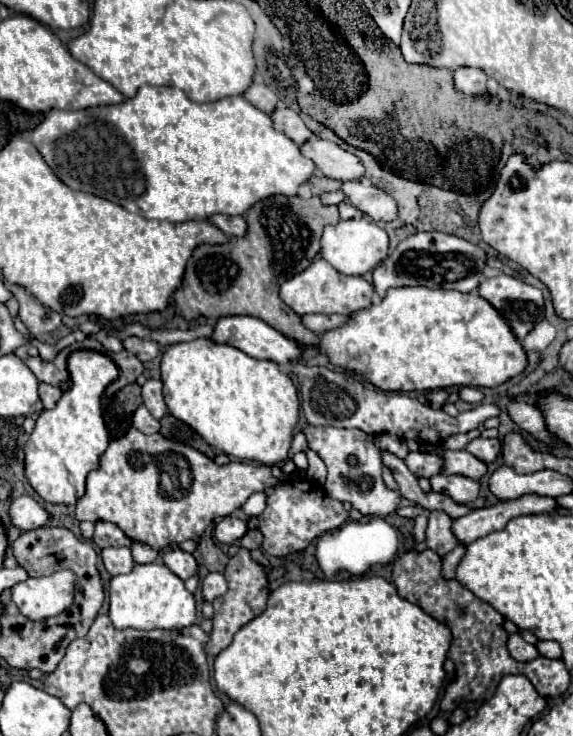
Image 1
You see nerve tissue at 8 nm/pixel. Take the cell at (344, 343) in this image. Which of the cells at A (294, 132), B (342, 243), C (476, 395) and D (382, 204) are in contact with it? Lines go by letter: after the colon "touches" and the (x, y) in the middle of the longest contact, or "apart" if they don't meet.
A: apart
B: apart
C: touches (469, 386)
D: apart

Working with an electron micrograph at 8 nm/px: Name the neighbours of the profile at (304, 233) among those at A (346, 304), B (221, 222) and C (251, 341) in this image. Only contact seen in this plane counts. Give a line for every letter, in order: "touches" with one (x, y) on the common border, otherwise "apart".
A: touches (286, 280)
B: touches (246, 230)
C: touches (266, 323)

